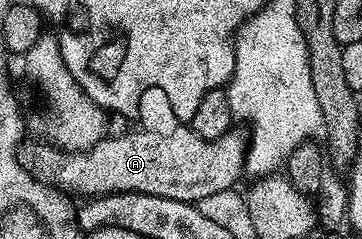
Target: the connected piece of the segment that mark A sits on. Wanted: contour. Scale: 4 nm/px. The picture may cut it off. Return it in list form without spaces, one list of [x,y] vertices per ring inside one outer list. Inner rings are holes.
[[[157,88],[141,91],[135,119],[141,123],[141,128],[123,133],[118,140],[104,138],[88,152],[64,152],[49,142],[26,143],[24,159],[38,180],[56,186],[65,194],[78,192],[81,198],[111,192],[142,192],[198,202],[232,189],[236,180],[243,176],[247,140],[237,130],[230,130],[218,140],[199,138],[188,123],[175,119],[167,94]]]

